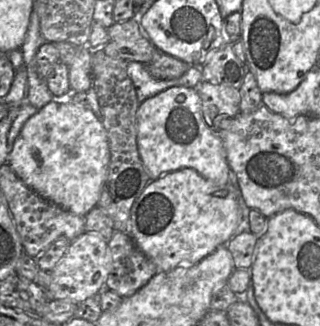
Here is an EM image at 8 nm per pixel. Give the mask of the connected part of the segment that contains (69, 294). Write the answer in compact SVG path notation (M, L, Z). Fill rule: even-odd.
M83 232L71 241L66 253L51 272L51 283L47 289L50 299L82 302L105 288L110 271L110 252L107 241L97 233Z

